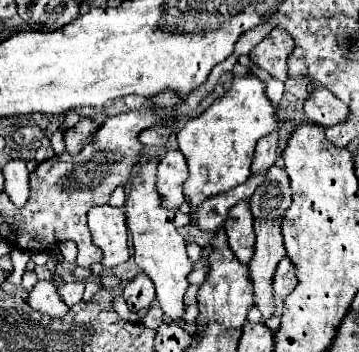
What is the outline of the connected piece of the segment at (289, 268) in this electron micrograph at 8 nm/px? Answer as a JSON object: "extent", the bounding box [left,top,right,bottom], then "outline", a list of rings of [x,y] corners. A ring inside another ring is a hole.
{"extent":[274,258,298,298],"outline":[[[284,258],[278,264],[276,276],[274,276],[274,294],[276,294],[276,298],[286,298],[294,290],[296,282],[298,280],[296,280],[296,274],[294,274],[292,260],[290,258]]]}

